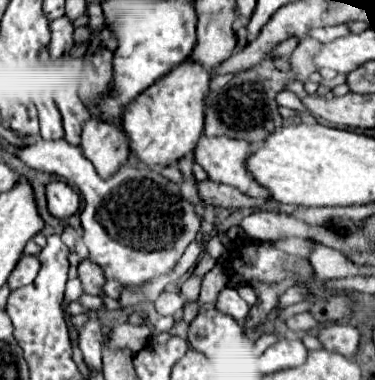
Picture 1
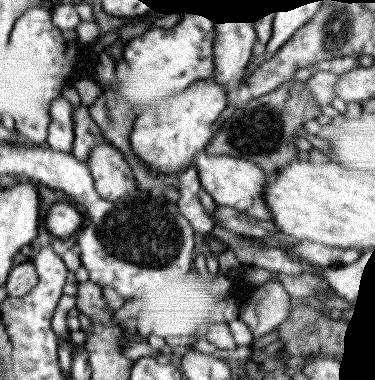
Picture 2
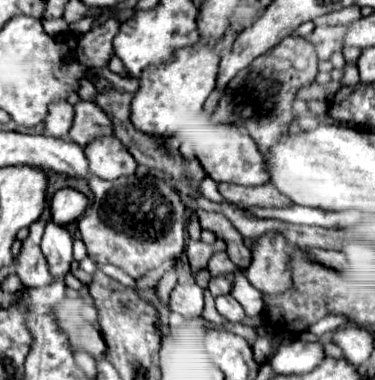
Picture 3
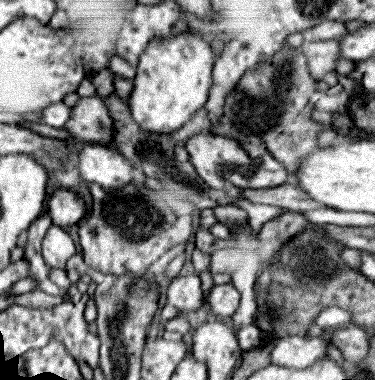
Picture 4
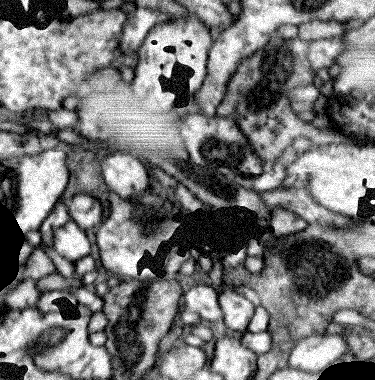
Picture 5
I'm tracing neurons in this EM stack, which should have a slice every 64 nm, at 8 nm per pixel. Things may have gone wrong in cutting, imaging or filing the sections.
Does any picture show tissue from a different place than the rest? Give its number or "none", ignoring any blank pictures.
none

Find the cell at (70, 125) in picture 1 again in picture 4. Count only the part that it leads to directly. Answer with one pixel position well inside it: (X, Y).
(91, 122)

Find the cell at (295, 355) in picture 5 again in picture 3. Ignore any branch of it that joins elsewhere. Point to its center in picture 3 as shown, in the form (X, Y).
(296, 357)

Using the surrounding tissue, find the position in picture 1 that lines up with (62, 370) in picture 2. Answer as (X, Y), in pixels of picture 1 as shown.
(72, 358)

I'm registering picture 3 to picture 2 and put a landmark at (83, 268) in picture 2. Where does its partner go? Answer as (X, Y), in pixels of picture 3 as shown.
(85, 250)

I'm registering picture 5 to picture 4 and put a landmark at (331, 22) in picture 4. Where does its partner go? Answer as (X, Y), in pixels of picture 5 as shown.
(325, 22)

